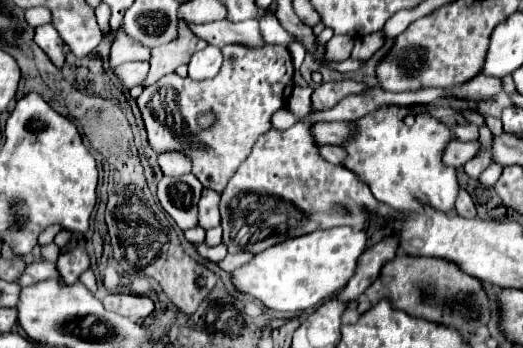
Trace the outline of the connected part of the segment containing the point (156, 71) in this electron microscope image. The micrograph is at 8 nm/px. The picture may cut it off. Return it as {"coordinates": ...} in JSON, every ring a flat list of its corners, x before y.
{"coordinates":[[181,22,181,24,183,24,183,30,177,32,177,38,175,38,173,42,151,48,149,74,147,74,145,82,143,82,143,86,151,86,151,84,155,84,161,76,175,72,177,66,187,64,189,58,191,58,197,50,203,50,203,48,205,48,205,42,197,40,197,36,193,36,193,34,189,32,189,28,187,28,185,22]]}

